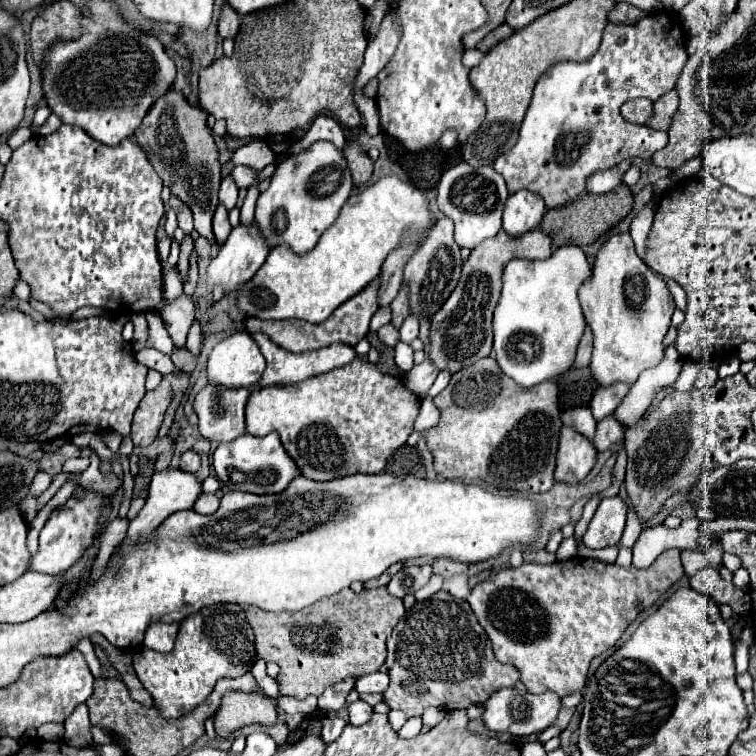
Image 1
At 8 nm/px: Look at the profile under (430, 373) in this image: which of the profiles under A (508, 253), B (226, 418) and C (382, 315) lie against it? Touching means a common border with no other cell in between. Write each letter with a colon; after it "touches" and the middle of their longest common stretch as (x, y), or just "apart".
A: touches (433, 364)
B: apart
C: apart

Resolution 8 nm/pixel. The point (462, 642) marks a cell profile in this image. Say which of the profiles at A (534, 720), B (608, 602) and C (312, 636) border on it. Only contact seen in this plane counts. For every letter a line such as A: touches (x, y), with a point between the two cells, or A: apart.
A: touches (495, 692)
B: touches (490, 641)
C: touches (390, 635)

